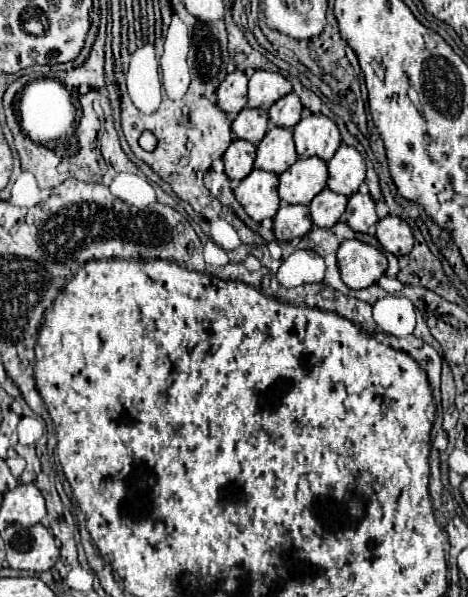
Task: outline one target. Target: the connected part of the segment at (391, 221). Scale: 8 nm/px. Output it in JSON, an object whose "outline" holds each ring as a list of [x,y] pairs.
{"outline":[[[387,215],[385,219],[379,219],[377,239],[379,239],[381,247],[387,253],[393,253],[395,257],[403,257],[403,255],[411,253],[413,243],[415,243],[411,227],[395,215]]]}

